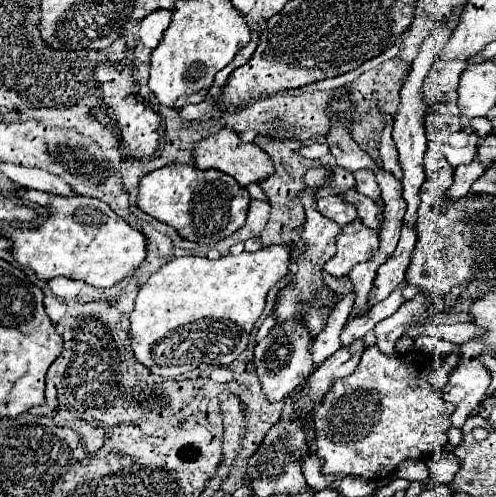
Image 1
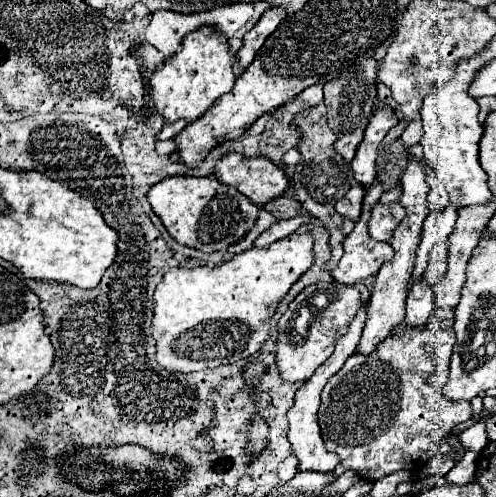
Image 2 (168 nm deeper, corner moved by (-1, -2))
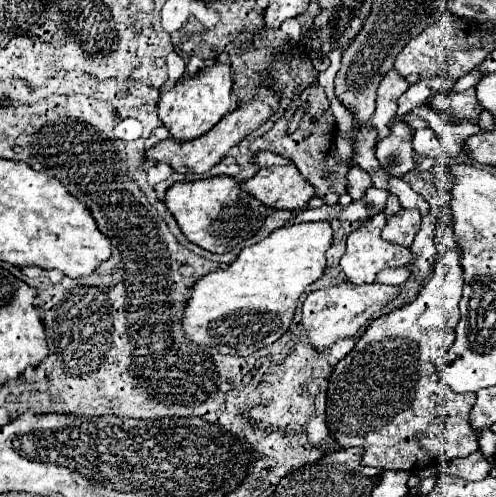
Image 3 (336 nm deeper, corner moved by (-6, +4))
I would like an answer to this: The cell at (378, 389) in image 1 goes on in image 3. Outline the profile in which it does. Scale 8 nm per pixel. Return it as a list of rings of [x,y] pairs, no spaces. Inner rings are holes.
[[[458,245],[446,249],[442,259],[436,263],[432,277],[422,285],[418,297],[400,309],[370,321],[354,349],[338,361],[330,375],[326,393],[326,425],[340,447],[360,447],[364,451],[362,465],[380,467],[384,471],[416,471],[430,467],[434,461],[452,461],[478,451],[476,435],[468,425],[468,413],[476,395],[448,389],[436,373],[436,359],[448,353],[454,345],[454,327],[460,319],[458,301],[464,285],[460,261],[462,249]]]

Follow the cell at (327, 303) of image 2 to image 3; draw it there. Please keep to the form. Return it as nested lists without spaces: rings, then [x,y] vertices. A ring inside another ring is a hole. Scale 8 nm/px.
[[[340,283],[308,293],[302,305],[302,319],[300,319],[308,337],[308,345],[316,351],[324,351],[338,339],[354,337],[360,331],[360,327],[364,327],[376,313],[380,313],[382,307],[386,307],[396,297],[398,291],[400,289],[394,285]]]

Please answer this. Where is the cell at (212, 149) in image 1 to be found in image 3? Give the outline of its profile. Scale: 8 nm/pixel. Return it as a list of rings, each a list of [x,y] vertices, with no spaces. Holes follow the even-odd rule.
[[[294,163],[284,167],[264,167],[254,177],[240,183],[246,193],[252,193],[266,207],[274,209],[298,209],[302,211],[310,197],[314,197],[312,185],[304,181]]]

